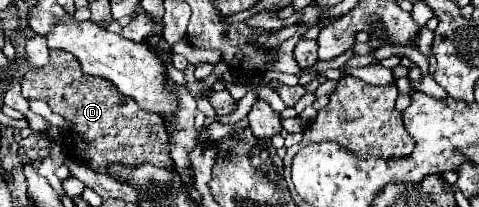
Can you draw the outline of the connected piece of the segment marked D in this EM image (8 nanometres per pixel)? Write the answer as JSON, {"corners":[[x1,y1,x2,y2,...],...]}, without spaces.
{"corners":[[51,50,49,62,45,66,27,70,25,78,21,80,21,88,27,100,43,100,55,114,65,118,69,124,69,130,65,130,61,140,65,156,81,162,93,172,107,174,107,168,113,164,153,164,175,170,175,164,169,156,169,140,163,118,139,108,137,102,131,102,131,98,123,98,123,94,119,94,111,82,83,74,79,62,71,54,63,50]]}

